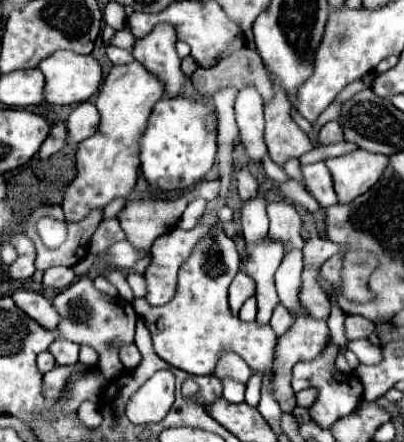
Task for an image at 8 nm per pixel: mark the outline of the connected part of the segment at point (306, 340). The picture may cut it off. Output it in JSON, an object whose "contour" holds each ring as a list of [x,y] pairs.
{"contour":[[[305,311],[305,315],[295,315],[293,327],[285,335],[279,337],[279,357],[275,357],[275,373],[269,373],[269,375],[271,375],[273,385],[275,385],[273,397],[283,412],[292,413],[296,407],[295,393],[291,386],[293,365],[299,361],[319,357],[325,351],[325,347],[329,345],[329,341],[331,341],[331,335],[329,335],[327,321],[317,321],[307,311]]]}

